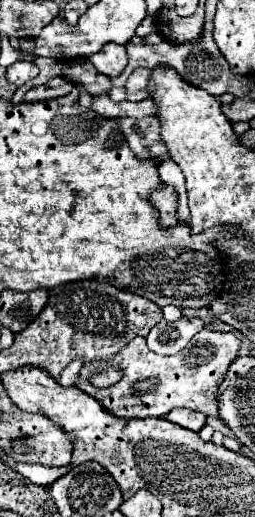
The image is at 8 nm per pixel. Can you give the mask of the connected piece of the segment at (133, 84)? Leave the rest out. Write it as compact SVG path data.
M134 69L126 81L126 99L142 101L148 97L148 69Z

